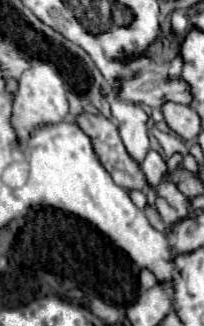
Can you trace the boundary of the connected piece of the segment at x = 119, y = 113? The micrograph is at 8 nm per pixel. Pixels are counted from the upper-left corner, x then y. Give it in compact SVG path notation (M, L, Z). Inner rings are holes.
M114 100L112 102L112 114L118 120L120 128L120 138L126 146L126 150L132 154L134 160L142 162L146 152L148 152L148 114L138 108L134 102L122 102Z

